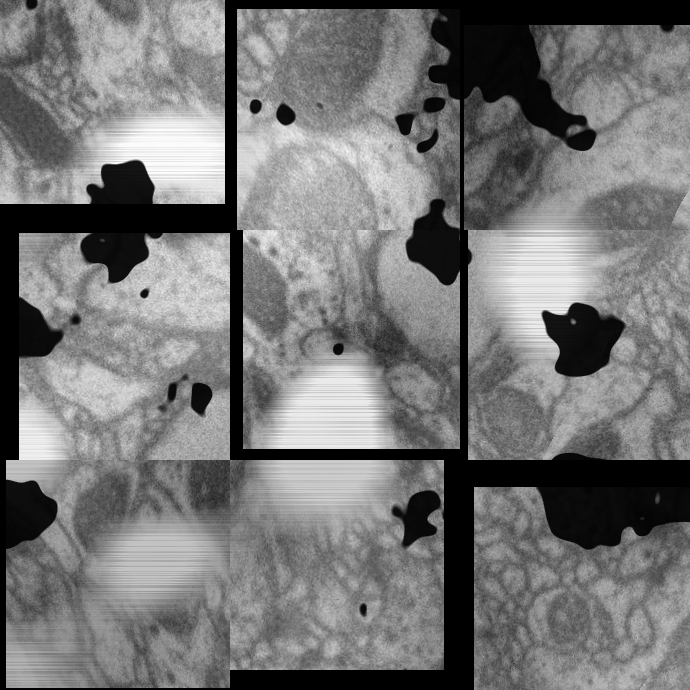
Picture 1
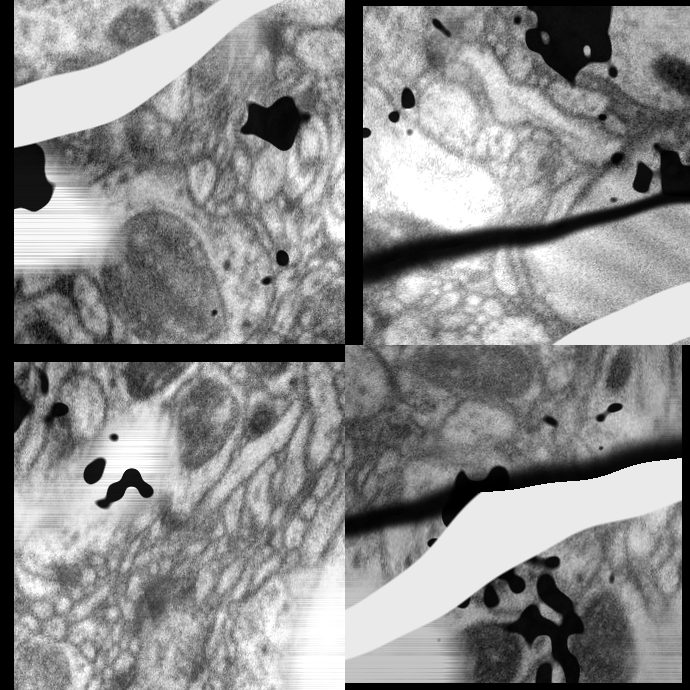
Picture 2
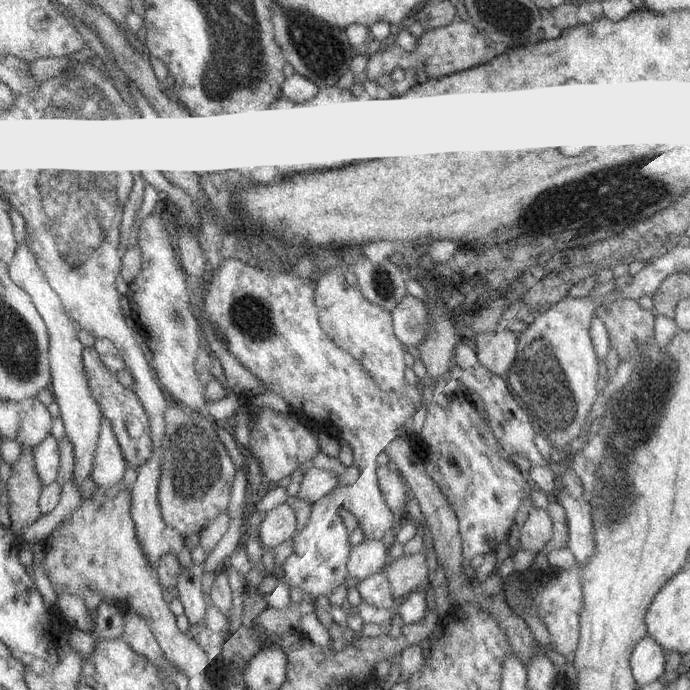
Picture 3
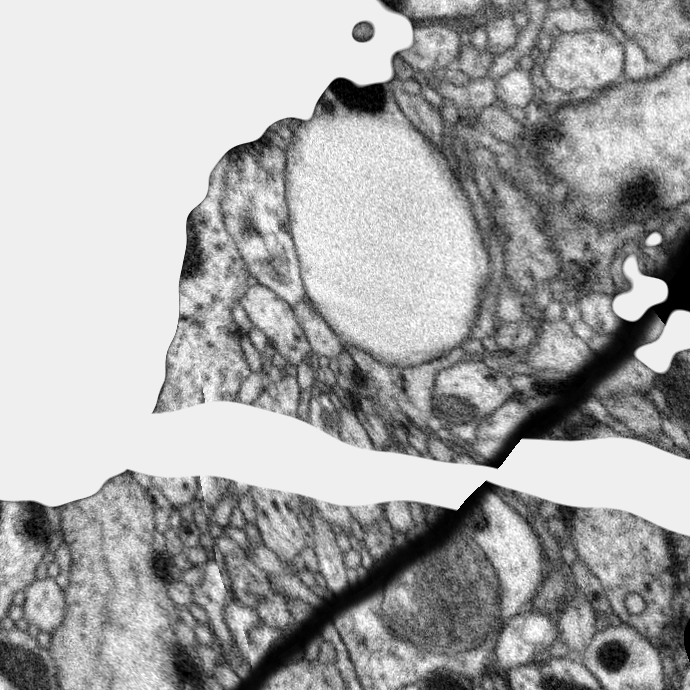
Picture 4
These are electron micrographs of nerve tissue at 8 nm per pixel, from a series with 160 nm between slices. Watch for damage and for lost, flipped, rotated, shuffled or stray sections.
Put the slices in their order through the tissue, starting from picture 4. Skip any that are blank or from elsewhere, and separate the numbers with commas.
4, 2, 1, 3

